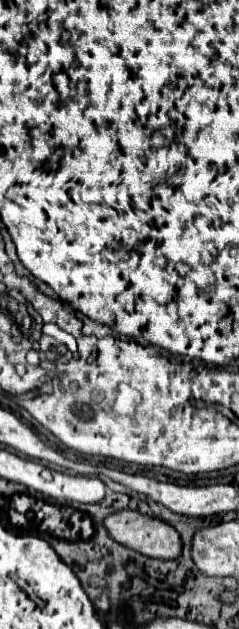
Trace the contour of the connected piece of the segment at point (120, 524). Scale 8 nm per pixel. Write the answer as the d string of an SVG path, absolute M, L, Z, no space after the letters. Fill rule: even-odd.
M117 511L105 519L105 527L117 543L151 559L177 559L183 551L175 527L137 511Z

